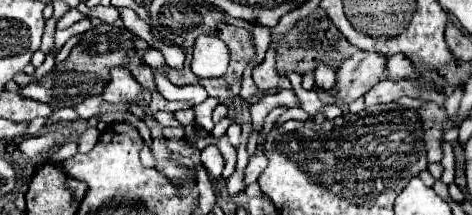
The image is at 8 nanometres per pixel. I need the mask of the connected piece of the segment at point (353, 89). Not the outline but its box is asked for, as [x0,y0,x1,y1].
[336,50,386,106]

